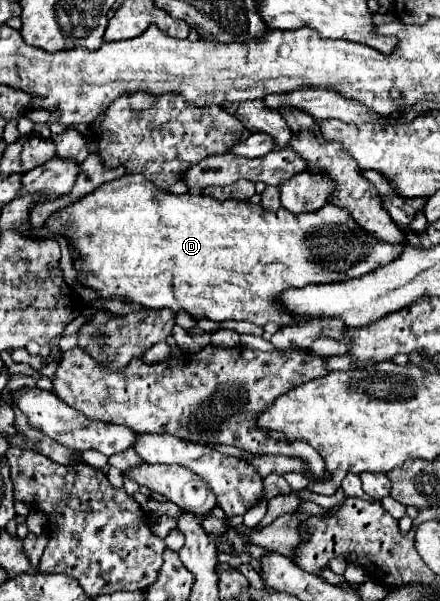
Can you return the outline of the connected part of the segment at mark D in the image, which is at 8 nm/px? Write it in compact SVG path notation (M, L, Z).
M139 174L125 175L99 186L93 194L85 196L83 200L77 200L75 204L69 204L61 212L55 212L47 220L45 226L51 228L55 234L65 234L71 240L73 248L77 250L77 260L73 262L73 268L77 270L79 280L83 284L87 284L89 288L97 290L103 298L117 298L117 296L121 296L121 298L129 298L133 302L139 302L139 304L143 304L147 308L169 308L175 314L185 310L187 314L191 314L197 320L215 316L215 318L209 318L209 320L215 320L215 322L247 320L247 322L253 322L257 326L265 326L267 322L275 322L279 326L287 326L287 324L295 322L295 316L287 314L285 308L279 306L281 292L285 292L287 288L301 288L301 286L307 286L307 284L331 284L331 282L345 282L345 280L351 280L351 278L361 278L361 276L369 274L371 270L377 270L377 268L397 260L403 254L403 248L405 248L403 244L393 244L391 246L389 242L377 240L367 230L363 230L359 224L355 224L355 220L351 218L351 214L347 210L337 208L333 204L325 204L319 212L307 212L303 216L295 216L293 212L287 212L285 208L279 208L277 212L267 212L267 210L263 210L263 206L251 204L251 202L235 202L235 200L219 202L219 200L203 196L203 194L197 194L197 196L193 196L193 194L175 196L175 194L163 192L161 188L157 188L153 182L145 180Z

